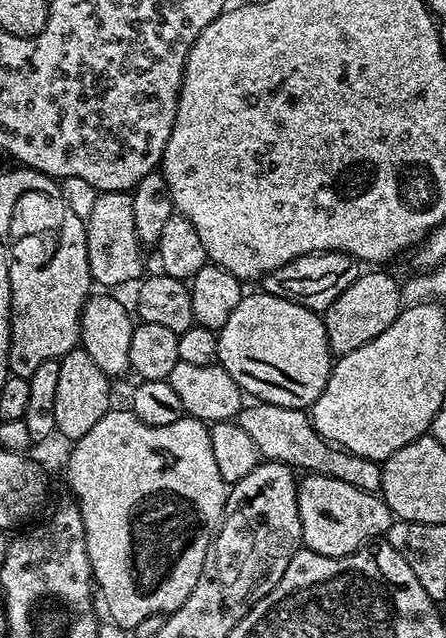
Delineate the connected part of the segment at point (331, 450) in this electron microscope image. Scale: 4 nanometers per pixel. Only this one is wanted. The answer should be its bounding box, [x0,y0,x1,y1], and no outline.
[237,401,383,494]

